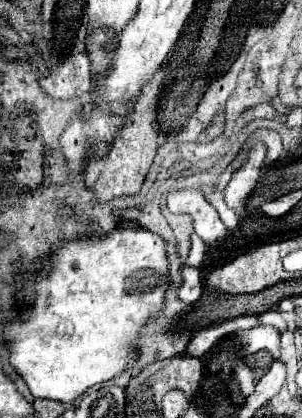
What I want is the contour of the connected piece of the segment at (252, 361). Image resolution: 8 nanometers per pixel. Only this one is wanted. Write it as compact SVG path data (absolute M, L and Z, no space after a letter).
M257 352L257 354L249 355L247 358L244 358L245 364L251 368L251 372L253 372L253 368L256 369L256 378L255 380L259 380L267 370L269 370L269 366L271 366L271 362L273 362L273 358L271 358L271 354L269 352Z

